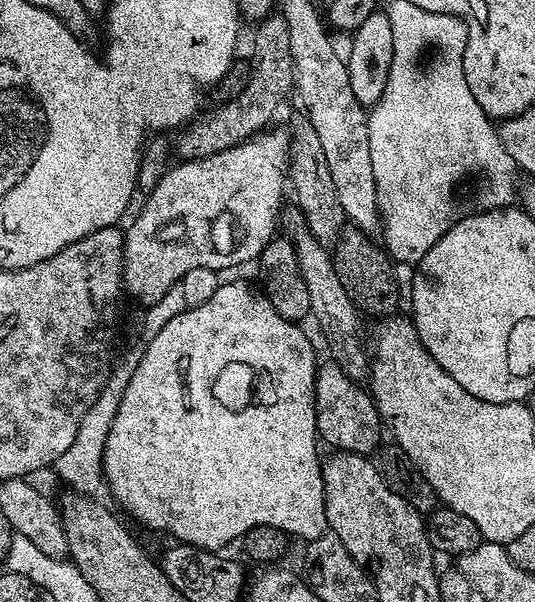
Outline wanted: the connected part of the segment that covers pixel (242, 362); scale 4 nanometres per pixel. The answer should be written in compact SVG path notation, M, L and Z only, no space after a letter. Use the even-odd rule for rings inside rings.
M221 282L218 293L214 293L214 297L210 297L210 301L202 301L202 305L185 309L182 313L178 313L178 317L174 317L170 321L166 321L166 325L162 325L162 329L158 329L156 336L147 340L144 352L140 355L136 367L131 368L132 376L130 377L130 385L126 385L126 393L122 393L122 401L118 405L118 413L114 417L114 425L110 425L110 437L106 437L106 449L104 450L104 482L106 484L107 494L112 494L116 498L115 506L129 520L137 519L144 527L149 527L152 531L165 531L168 535L173 535L176 543L188 543L192 547L199 547L202 551L219 552L220 547L224 547L227 543L243 540L244 535L250 529L254 529L258 525L274 525L274 529L282 529L289 537L296 535L303 541L311 541L317 539L318 536L328 531L328 522L326 521L326 505L324 504L324 482L322 481L322 454L316 448L318 444L318 436L316 434L316 368L318 366L318 358L316 359L316 351L312 348L312 343L308 340L308 335L303 331L300 323L291 323L286 317L282 317L278 313L278 309L274 309L274 305L270 305L270 301L264 296L263 290L251 287L248 283L228 283Z

